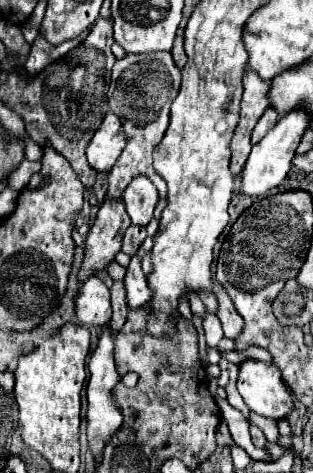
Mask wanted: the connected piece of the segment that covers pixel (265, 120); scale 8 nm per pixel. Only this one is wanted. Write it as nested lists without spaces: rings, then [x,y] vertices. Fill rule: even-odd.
[[[269,107],[265,113],[263,113],[263,117],[259,119],[259,123],[255,125],[255,129],[253,129],[253,137],[251,137],[251,141],[253,141],[253,145],[255,143],[259,143],[263,137],[265,137],[265,133],[275,125],[275,121],[277,121],[277,111],[273,109],[273,107]]]

